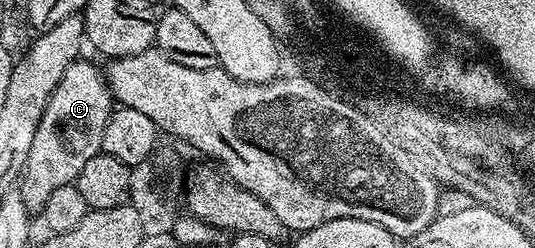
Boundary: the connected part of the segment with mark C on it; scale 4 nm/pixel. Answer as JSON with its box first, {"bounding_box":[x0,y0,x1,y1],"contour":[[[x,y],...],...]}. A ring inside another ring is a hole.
{"bounding_box":[19,61,115,216],"contour":[[[85,61],[72,62],[67,72],[63,72],[63,80],[59,80],[55,92],[51,92],[43,120],[39,120],[39,128],[35,128],[35,141],[31,152],[27,152],[27,164],[19,183],[19,193],[31,216],[40,216],[55,188],[74,185],[87,160],[101,153],[103,132],[113,115],[115,99],[102,67]]]}

